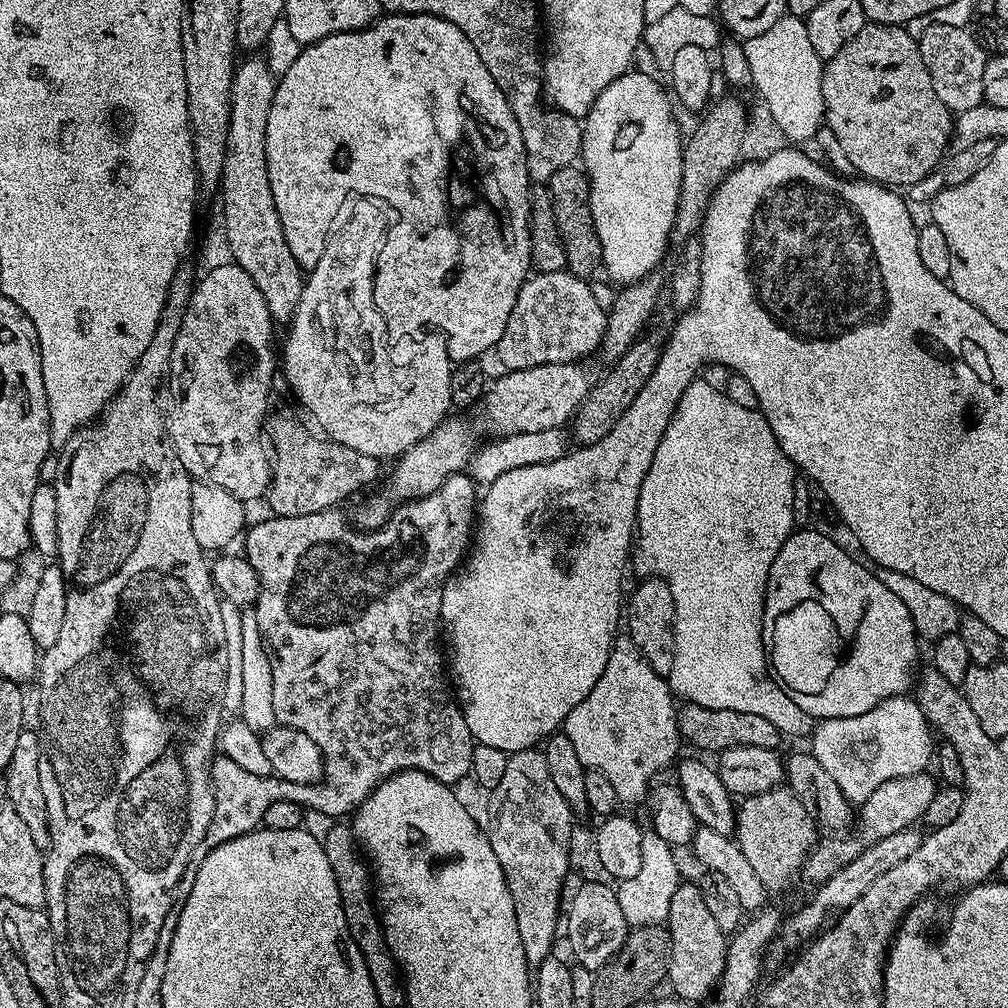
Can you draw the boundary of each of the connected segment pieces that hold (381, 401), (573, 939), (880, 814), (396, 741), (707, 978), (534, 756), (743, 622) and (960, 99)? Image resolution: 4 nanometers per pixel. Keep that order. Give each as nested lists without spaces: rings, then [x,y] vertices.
[[[353,195],[344,201],[344,205],[338,210],[338,214],[334,214],[334,222],[328,232],[326,250],[322,250],[322,258],[318,258],[318,266],[314,266],[307,273],[304,289],[302,290],[302,298],[298,302],[298,306],[294,310],[290,321],[292,333],[284,340],[284,356],[282,352],[282,376],[284,372],[284,380],[292,387],[293,394],[300,399],[301,406],[320,423],[321,429],[319,428],[319,431],[327,439],[334,441],[334,443],[350,446],[350,450],[358,450],[358,454],[370,454],[370,458],[381,462],[398,458],[403,452],[410,450],[410,446],[422,442],[422,438],[426,438],[426,434],[430,434],[446,419],[449,415],[448,410],[450,411],[453,407],[451,402],[451,382],[448,380],[448,372],[451,368],[446,366],[444,344],[442,344],[442,340],[438,336],[432,336],[432,340],[428,342],[428,354],[422,354],[422,356],[416,358],[410,374],[406,374],[406,370],[394,368],[388,362],[386,354],[384,354],[383,344],[381,344],[380,318],[382,314],[374,306],[374,286],[372,283],[374,282],[374,274],[376,273],[376,259],[380,253],[380,248],[384,244],[384,235],[386,235],[390,227],[388,209],[390,209],[390,204],[387,200],[375,200],[373,196]]]
[[[588,884],[578,889],[572,896],[572,905],[566,908],[568,944],[572,947],[573,956],[571,959],[576,959],[575,963],[579,967],[594,974],[616,959],[630,931],[630,925],[622,914],[622,906],[618,906],[615,887],[608,884]]]
[[[909,771],[902,778],[890,778],[890,782],[882,782],[882,786],[878,786],[878,790],[874,790],[874,794],[870,794],[870,798],[866,798],[864,803],[859,805],[858,815],[851,830],[843,834],[825,835],[828,837],[825,840],[823,837],[809,851],[802,869],[803,879],[808,879],[812,886],[819,886],[835,872],[842,870],[842,866],[854,862],[854,858],[858,858],[862,850],[874,846],[874,842],[882,842],[882,838],[890,838],[890,834],[898,834],[916,826],[916,823],[919,825],[926,814],[926,806],[930,806],[934,798],[938,784],[924,773],[927,771],[916,771],[920,772]]]
[[[453,474],[438,486],[432,494],[426,494],[417,500],[409,500],[391,509],[388,519],[380,528],[361,530],[353,526],[340,510],[329,510],[318,514],[302,514],[301,516],[269,515],[269,520],[260,520],[256,525],[249,527],[243,533],[243,555],[257,572],[260,583],[260,593],[257,595],[255,610],[257,612],[258,630],[261,631],[261,640],[264,643],[266,654],[269,656],[270,667],[273,671],[274,684],[274,714],[277,721],[283,727],[302,730],[314,746],[324,756],[323,779],[326,782],[319,784],[295,784],[286,782],[279,776],[255,776],[247,770],[232,762],[223,754],[217,755],[211,766],[212,789],[214,790],[214,814],[208,827],[209,833],[216,832],[217,841],[233,840],[242,834],[252,832],[261,827],[266,810],[279,800],[294,802],[305,810],[313,808],[324,816],[336,816],[332,818],[344,818],[355,813],[360,804],[372,791],[386,778],[390,778],[396,772],[406,770],[418,770],[425,772],[449,786],[456,786],[463,776],[467,777],[472,770],[472,750],[474,741],[470,734],[470,726],[466,726],[464,711],[454,699],[450,691],[450,680],[446,675],[446,656],[440,653],[442,648],[442,590],[448,577],[461,567],[466,553],[470,548],[470,541],[474,536],[474,517],[478,512],[478,484],[468,474]]]
[[[682,882],[678,890],[674,890],[674,898],[670,898],[666,927],[670,934],[667,987],[672,987],[679,999],[707,1001],[715,993],[724,973],[729,937],[718,930],[718,922],[714,922],[714,917],[702,898],[699,883]]]
[[[527,748],[509,755],[503,777],[498,781],[498,786],[490,789],[489,796],[492,797],[488,800],[488,841],[494,850],[494,858],[498,858],[502,866],[508,889],[514,898],[514,918],[518,918],[518,938],[522,938],[522,950],[529,965],[538,966],[554,952],[552,943],[556,940],[556,919],[559,916],[561,919],[562,916],[560,891],[568,876],[568,844],[564,841],[564,836],[572,832],[574,808],[554,787],[544,753],[536,748]]]
[[[697,378],[686,386],[682,398],[676,403],[670,422],[666,426],[666,434],[662,434],[662,442],[658,442],[658,450],[654,450],[654,462],[650,462],[650,470],[646,470],[646,478],[642,482],[642,490],[638,494],[636,507],[636,531],[634,547],[630,553],[631,571],[637,572],[640,578],[664,580],[670,586],[670,594],[676,607],[676,633],[674,634],[674,670],[667,676],[668,687],[673,697],[698,706],[706,706],[714,710],[742,710],[742,714],[759,714],[778,726],[781,737],[807,737],[814,728],[814,717],[806,714],[798,702],[790,698],[770,671],[768,657],[764,650],[764,599],[770,566],[774,566],[774,558],[778,558],[778,550],[794,531],[794,482],[798,477],[792,460],[778,446],[778,438],[774,438],[774,430],[770,430],[770,422],[757,409],[746,409],[732,402],[726,392],[714,390],[714,386],[706,386],[702,378]]]
[[[932,24],[921,34],[918,43],[930,82],[934,82],[934,94],[938,94],[942,106],[959,114],[985,103],[984,71],[990,57],[967,27]]]

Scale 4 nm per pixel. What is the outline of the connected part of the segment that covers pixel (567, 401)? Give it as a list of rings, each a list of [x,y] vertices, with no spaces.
[[[583,363],[543,364],[505,371],[491,381],[478,404],[481,426],[495,437],[563,429],[588,397],[590,379]]]

